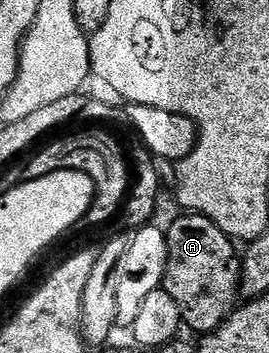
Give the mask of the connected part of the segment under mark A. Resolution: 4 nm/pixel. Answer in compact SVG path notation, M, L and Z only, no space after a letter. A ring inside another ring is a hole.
M190 212L184 213L182 216L184 218L177 219L176 222L172 224L171 230L169 226L169 229L166 231L167 243L169 244L169 260L167 261L167 271L163 277L161 289L165 292L169 292L169 296L173 296L173 300L177 303L177 308L181 308L181 316L183 317L186 329L188 331L190 329L196 330L196 332L199 333L199 336L206 336L212 334L222 322L227 321L228 316L236 309L237 301L235 302L235 298L238 299L240 297L239 268L241 265L241 254L238 249L235 251L236 243L233 239L225 232L221 232L221 228L217 228L217 224L213 224L213 220L209 220L203 214L192 214Z

